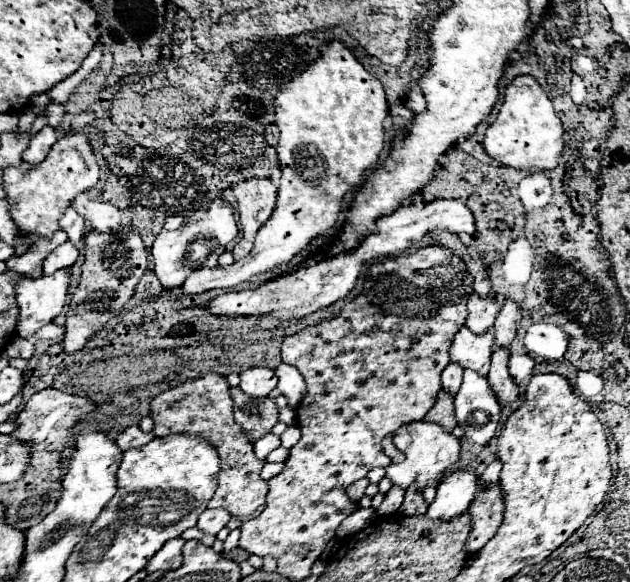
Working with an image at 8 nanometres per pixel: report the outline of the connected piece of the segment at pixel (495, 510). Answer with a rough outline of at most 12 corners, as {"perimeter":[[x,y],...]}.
{"perimeter":[[500,484],[482,488],[470,504],[470,554],[478,552],[504,518]]}

